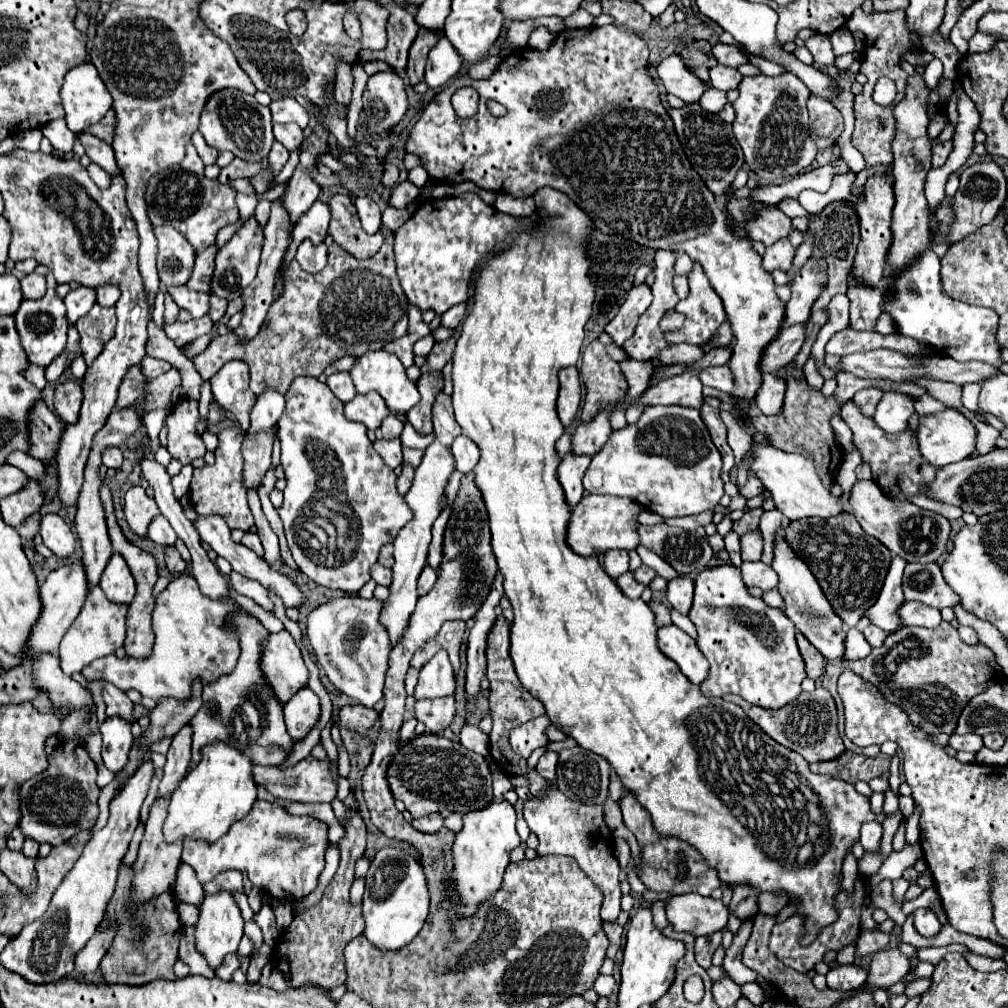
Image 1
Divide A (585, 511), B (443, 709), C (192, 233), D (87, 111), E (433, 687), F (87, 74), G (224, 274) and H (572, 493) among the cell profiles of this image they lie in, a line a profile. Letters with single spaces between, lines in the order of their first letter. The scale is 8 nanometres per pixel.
A
B
C
D F
E
G
H

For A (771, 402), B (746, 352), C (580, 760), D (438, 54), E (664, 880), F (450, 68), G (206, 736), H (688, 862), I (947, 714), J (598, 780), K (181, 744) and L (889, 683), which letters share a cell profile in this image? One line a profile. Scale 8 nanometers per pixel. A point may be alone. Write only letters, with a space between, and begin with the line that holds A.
A
B
C J
D F
E H
G
I L
K

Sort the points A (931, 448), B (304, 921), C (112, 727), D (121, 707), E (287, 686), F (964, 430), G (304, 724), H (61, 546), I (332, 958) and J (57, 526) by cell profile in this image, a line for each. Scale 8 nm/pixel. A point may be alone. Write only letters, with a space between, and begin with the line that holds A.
A F
B I
C
D
E
G
H J

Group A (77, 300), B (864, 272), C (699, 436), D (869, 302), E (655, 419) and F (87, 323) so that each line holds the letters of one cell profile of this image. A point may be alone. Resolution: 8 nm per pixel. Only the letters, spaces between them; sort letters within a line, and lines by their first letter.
A
B
C E
D
F

